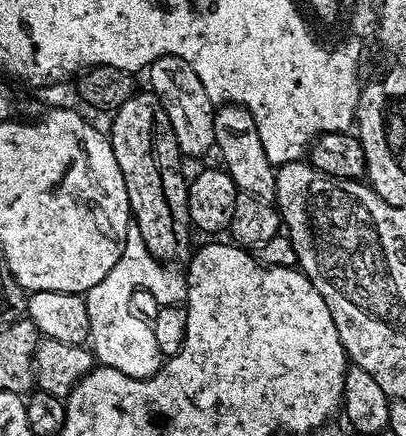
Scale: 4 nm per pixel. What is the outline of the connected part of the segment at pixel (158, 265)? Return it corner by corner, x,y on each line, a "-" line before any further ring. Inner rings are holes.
135,225
127,229
127,241
123,245
123,257
115,261
115,269
99,281
90,291
84,292
89,318
89,337
91,350
96,362
102,367
119,369
132,379
149,379
160,369
163,352
155,341
153,324
148,318
140,319
133,312
133,294
136,291
150,291
154,304
173,305
178,302
177,295
184,296
187,291
187,279
172,266
156,259
143,245
143,237

